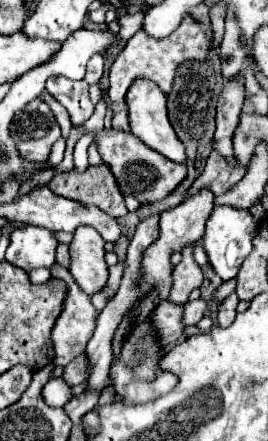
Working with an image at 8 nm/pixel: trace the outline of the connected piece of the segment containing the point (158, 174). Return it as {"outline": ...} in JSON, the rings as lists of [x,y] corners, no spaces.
{"outline":[[[104,127],[100,131],[86,131],[94,135],[94,143],[98,145],[98,153],[102,161],[110,167],[112,175],[116,177],[116,183],[124,195],[136,197],[140,203],[154,203],[164,199],[174,187],[186,177],[186,165],[170,161],[162,157],[160,153],[146,147],[138,137],[134,137],[130,131]]]}

